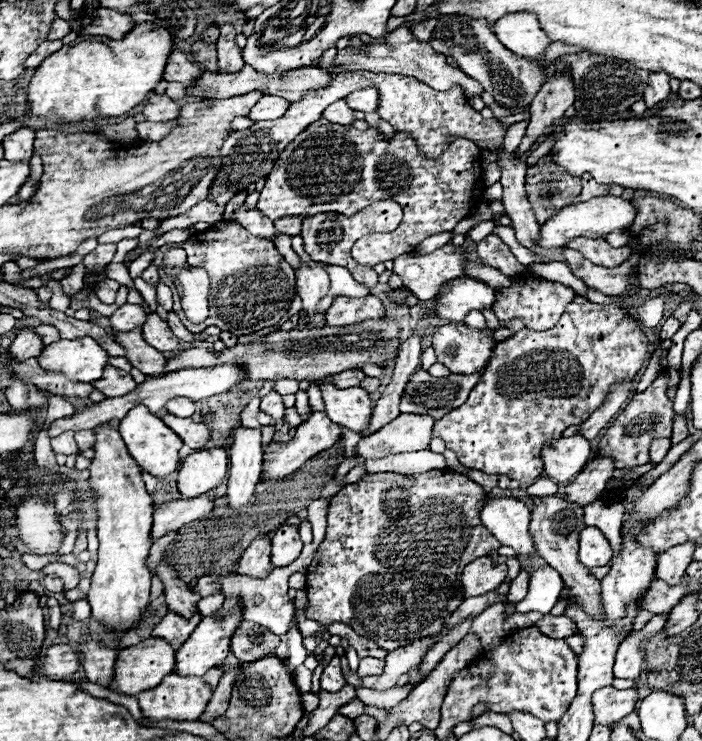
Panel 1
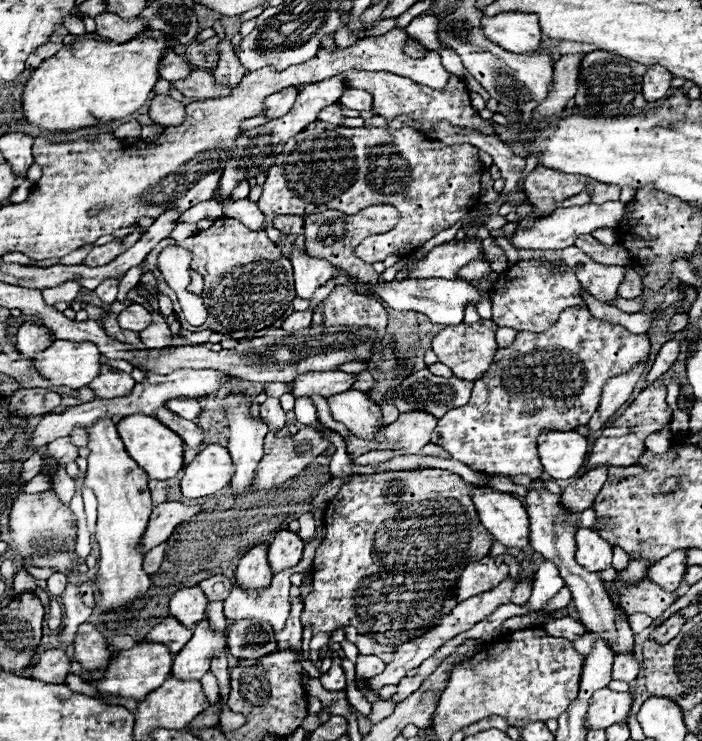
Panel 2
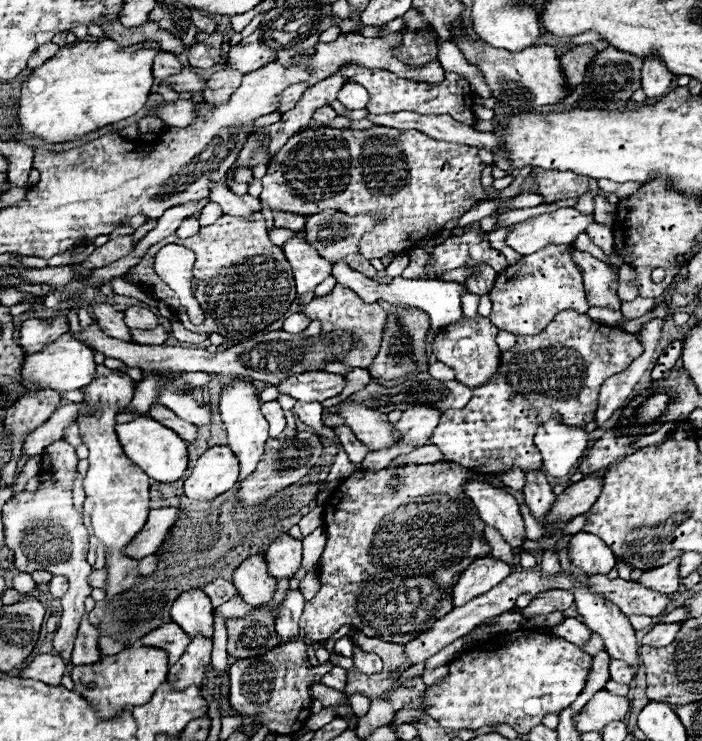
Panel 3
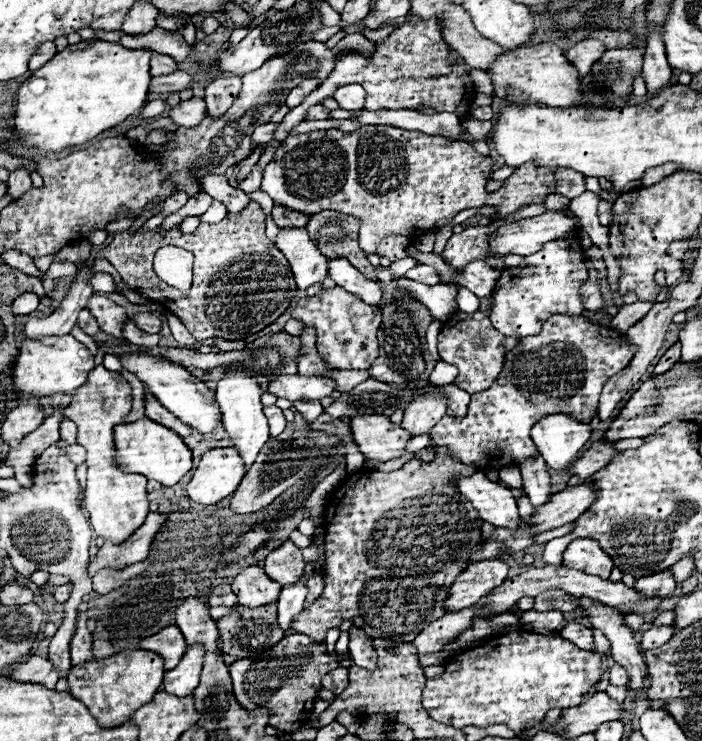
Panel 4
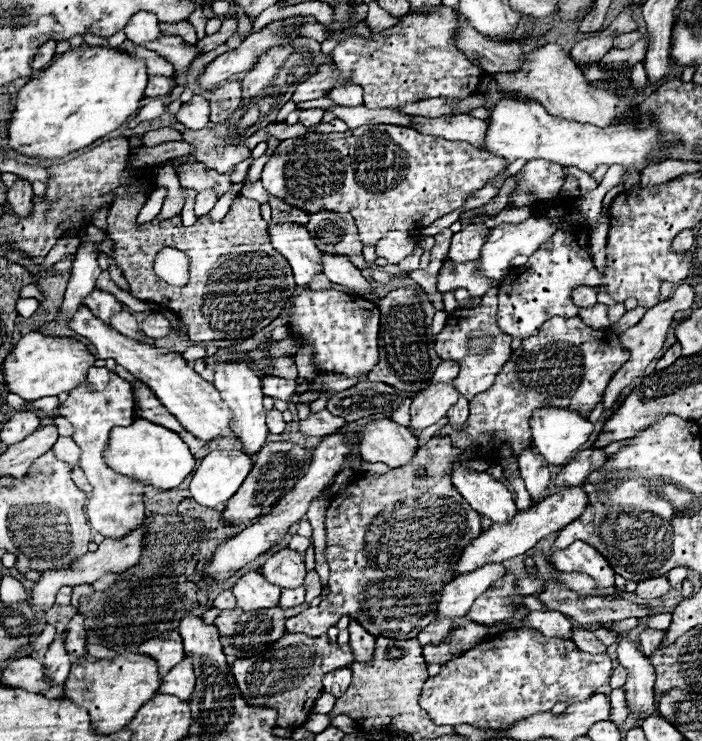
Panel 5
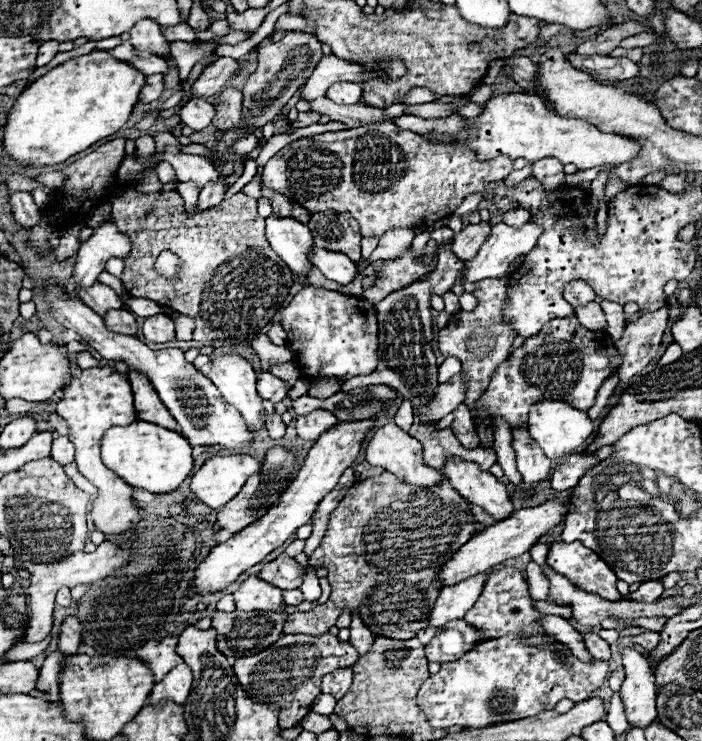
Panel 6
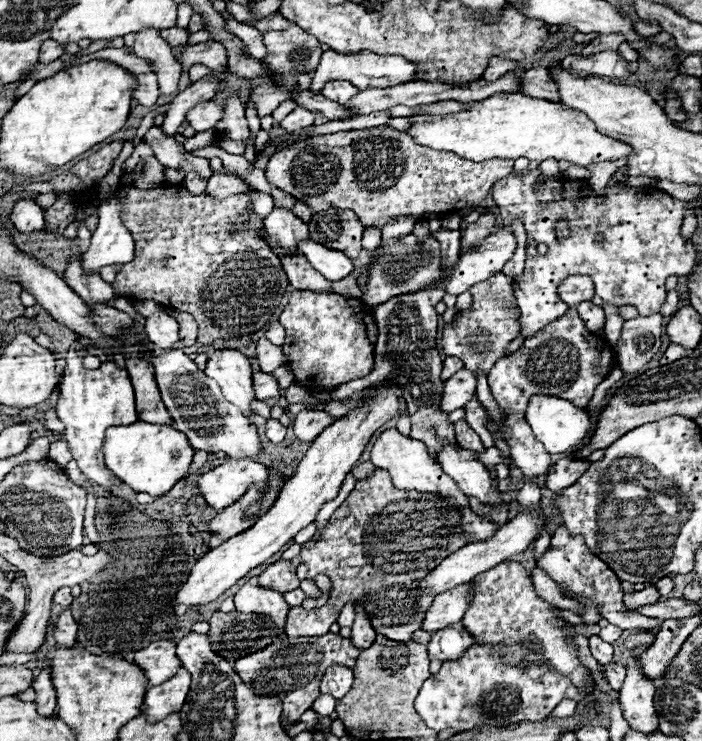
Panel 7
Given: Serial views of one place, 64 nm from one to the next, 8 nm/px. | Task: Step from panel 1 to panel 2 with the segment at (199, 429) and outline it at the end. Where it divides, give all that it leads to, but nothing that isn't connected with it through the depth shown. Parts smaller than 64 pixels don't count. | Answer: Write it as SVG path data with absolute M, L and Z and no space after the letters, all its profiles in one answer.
M158 408L158 410L154 412L154 416L156 416L164 426L168 426L170 430L174 430L174 432L186 442L188 448L200 446L204 434L202 434L202 428L198 428L194 422L176 416L176 414L170 412L168 408Z

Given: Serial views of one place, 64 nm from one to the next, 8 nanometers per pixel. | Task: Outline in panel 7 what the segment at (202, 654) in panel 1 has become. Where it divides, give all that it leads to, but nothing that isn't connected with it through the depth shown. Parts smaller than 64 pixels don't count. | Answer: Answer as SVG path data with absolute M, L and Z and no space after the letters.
M184 668L178 670L176 676L172 676L170 680L166 680L160 686L154 686L146 692L146 700L144 700L144 716L150 724L162 722L168 714L172 712L180 712L186 696L190 690L190 676Z

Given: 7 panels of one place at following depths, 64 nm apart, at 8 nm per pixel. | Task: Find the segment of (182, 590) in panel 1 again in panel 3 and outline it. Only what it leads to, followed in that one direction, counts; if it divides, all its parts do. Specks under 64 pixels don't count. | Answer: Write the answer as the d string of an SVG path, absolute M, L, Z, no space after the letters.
M200 590L184 592L174 604L172 604L172 620L180 624L180 628L190 636L214 636L214 616L212 616L212 604L210 598Z

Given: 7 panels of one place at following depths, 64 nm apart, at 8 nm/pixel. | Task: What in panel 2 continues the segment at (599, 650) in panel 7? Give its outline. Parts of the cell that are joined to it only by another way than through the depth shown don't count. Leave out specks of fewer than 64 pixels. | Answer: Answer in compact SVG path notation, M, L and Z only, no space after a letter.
M564 616L564 618L556 618L548 624L544 624L544 630L546 634L550 636L556 636L556 638L568 638L570 642L578 640L580 636L584 636L588 630L584 628L582 622L570 618L570 616Z

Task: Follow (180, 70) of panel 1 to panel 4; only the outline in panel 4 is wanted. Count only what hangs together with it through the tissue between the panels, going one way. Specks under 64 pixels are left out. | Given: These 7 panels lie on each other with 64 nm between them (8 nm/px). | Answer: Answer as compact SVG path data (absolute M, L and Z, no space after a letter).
M158 52L150 54L150 74L152 76L164 76L164 74L172 74L178 70L178 64L168 58L168 56L160 56Z

